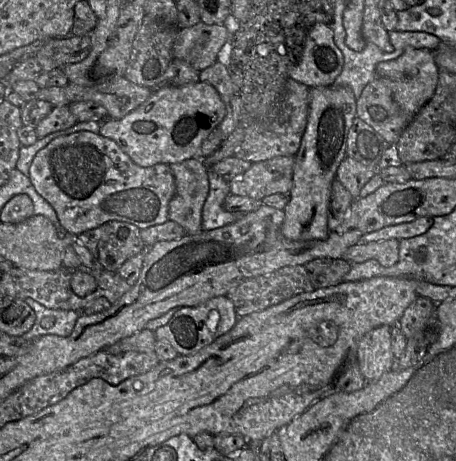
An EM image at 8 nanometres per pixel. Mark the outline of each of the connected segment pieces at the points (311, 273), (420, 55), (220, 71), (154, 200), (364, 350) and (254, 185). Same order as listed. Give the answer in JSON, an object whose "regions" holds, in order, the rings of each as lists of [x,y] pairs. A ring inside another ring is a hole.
{"regions":[[[[316,258],[303,265],[315,289],[331,287],[342,282],[351,264],[340,258]]],[[[406,48],[396,59],[383,61],[375,68],[376,77],[387,77],[394,82],[393,99],[409,122],[434,95],[439,76],[433,51],[425,48]]],[[[219,61],[200,71],[199,81],[212,85],[225,104],[225,116],[218,125],[223,140],[240,122],[241,99],[237,89],[231,80],[228,68]]],[[[91,131],[56,137],[35,155],[28,177],[57,214],[62,228],[74,236],[109,221],[127,222],[139,229],[169,220],[168,205],[175,181],[168,164],[141,167],[113,140]]],[[[381,325],[367,332],[358,343],[356,361],[367,382],[377,381],[384,373],[396,368],[396,358],[391,350],[391,326]]],[[[278,156],[252,163],[245,172],[228,182],[230,194],[254,200],[276,193],[288,195],[292,187],[294,161],[295,156]]]]}

